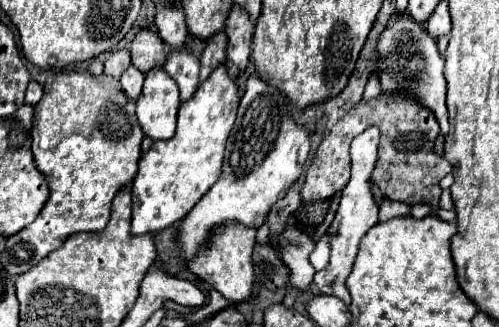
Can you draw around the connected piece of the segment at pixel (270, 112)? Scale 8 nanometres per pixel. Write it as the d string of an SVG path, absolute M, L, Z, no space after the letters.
M258 76L248 78L246 92L240 100L238 118L226 142L222 174L212 190L208 190L208 194L188 212L188 218L180 222L176 240L180 246L180 256L186 264L208 246L208 238L216 226L238 222L246 228L258 230L264 224L270 208L284 198L288 188L300 178L304 160L310 152L310 134L294 124L286 104L286 98Z

